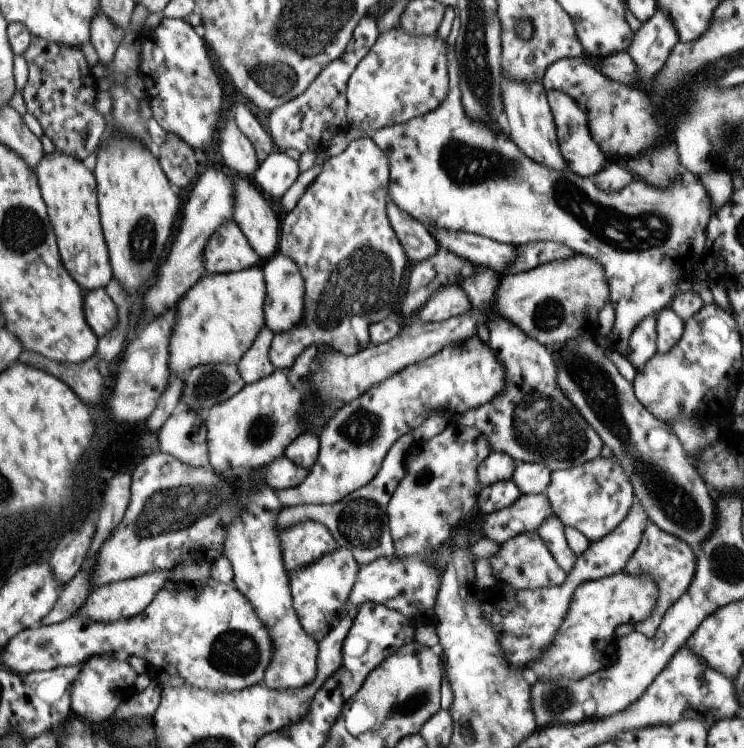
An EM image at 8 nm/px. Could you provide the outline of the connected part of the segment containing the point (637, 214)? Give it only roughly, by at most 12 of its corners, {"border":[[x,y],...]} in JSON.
{"border":[[461,106],[369,133],[428,228],[595,258],[610,348],[669,307],[713,210],[699,175],[605,192]]}

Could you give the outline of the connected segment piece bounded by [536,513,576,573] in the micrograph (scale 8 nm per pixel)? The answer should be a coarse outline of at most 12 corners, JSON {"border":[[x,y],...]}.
{"border":[[552,513],[536,532],[557,566],[568,573],[576,556],[564,526]]}

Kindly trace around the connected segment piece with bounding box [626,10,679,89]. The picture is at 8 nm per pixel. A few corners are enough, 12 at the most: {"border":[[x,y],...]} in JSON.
{"border":[[656,10],[626,50],[647,89],[678,41],[669,16]]}

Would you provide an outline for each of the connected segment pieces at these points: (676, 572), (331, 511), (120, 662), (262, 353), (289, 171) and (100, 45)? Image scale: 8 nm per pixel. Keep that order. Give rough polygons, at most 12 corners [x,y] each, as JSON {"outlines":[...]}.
{"outlines":[[[649,522],[622,572],[649,576],[657,604],[615,638],[653,638],[663,614],[687,590],[696,555]],[[402,434],[377,474],[333,506],[283,507],[278,531],[323,524],[358,566],[394,554],[387,503],[405,476]],[[95,655],[70,686],[72,715],[108,722],[133,692],[123,657]],[[267,326],[237,361],[243,384],[267,378],[273,333]],[[274,150],[251,176],[267,196],[281,195],[297,178],[297,161]],[[98,7],[89,26],[98,64],[109,66],[123,38]]]}

